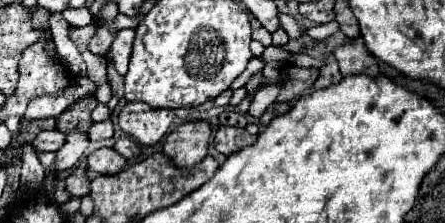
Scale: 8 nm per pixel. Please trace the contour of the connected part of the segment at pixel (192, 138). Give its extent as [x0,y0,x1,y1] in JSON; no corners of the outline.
[162,121,212,169]

